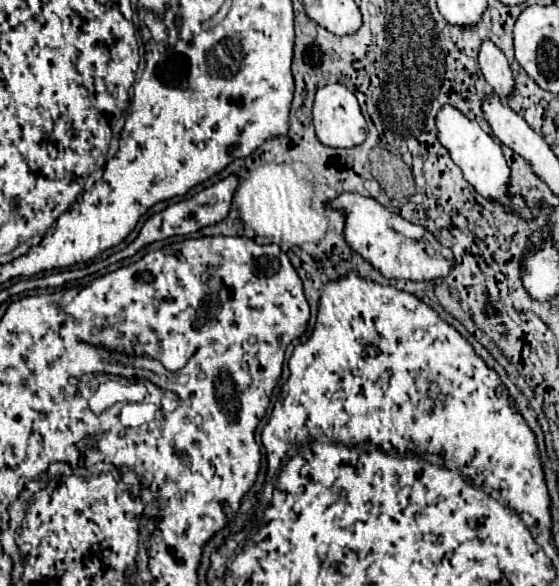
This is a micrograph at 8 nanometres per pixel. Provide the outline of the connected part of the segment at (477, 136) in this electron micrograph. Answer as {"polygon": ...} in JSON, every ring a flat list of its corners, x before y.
{"polygon":[[445,105,437,117,437,129,439,129,439,143,451,153,451,159,461,167,465,179,475,187,477,193,481,193,489,201,497,201,505,207,507,213,517,215,523,221,535,221,535,213,527,207,525,199,521,195,509,193,509,177,511,171,503,159,501,143,495,141,491,135,487,135,475,121,467,119,461,111,457,111,451,105]]}

